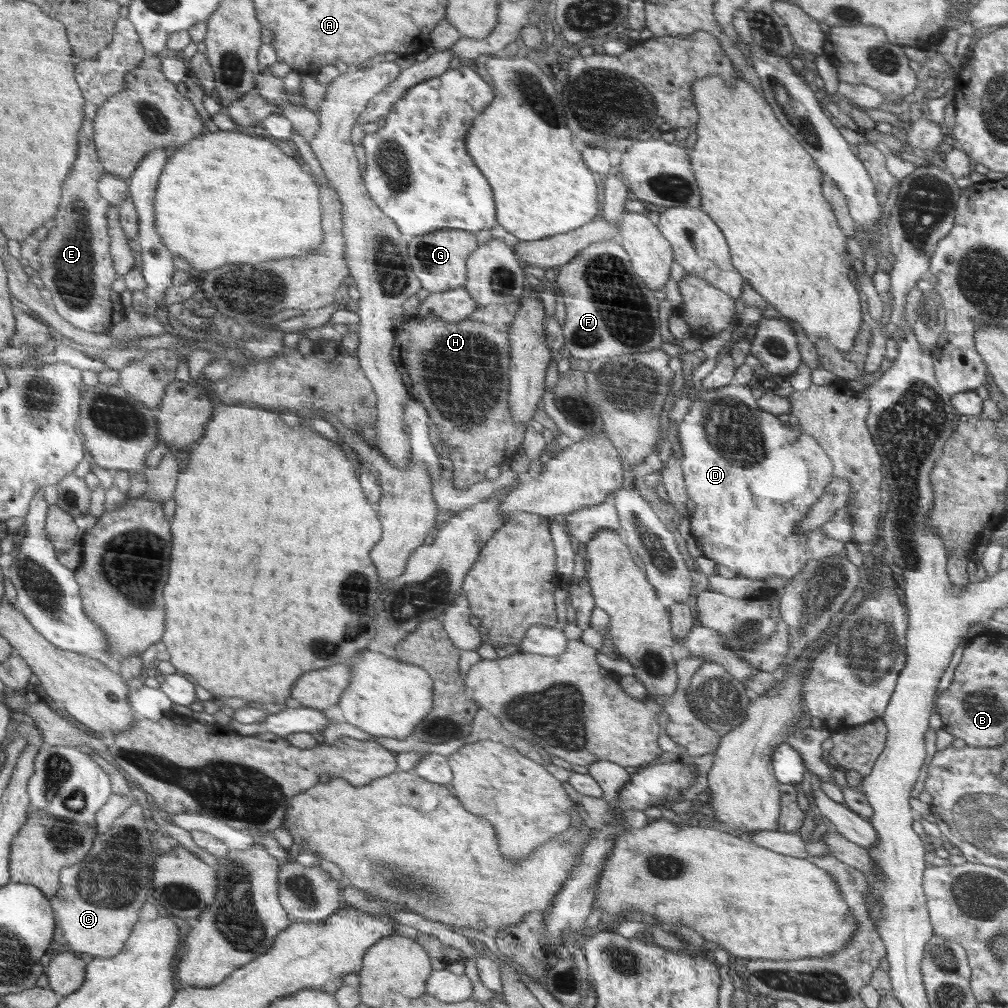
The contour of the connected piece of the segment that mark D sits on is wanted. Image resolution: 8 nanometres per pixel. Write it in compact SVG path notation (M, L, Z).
M732 382L724 388L695 393L698 399L692 399L684 420L673 427L673 435L688 498L696 504L689 518L690 532L703 556L727 566L742 578L782 577L788 582L811 560L846 554L845 542L828 538L822 528L799 532L800 522L835 478L834 463L819 441L802 428L791 428L776 415L765 412L747 385Z

